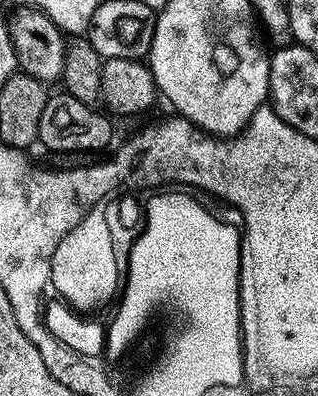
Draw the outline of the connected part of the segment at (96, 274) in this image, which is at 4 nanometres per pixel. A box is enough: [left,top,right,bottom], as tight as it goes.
[50,203,118,295]

